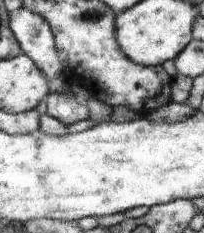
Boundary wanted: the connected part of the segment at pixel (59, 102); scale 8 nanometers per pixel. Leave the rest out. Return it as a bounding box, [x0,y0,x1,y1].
[46,92,89,126]

